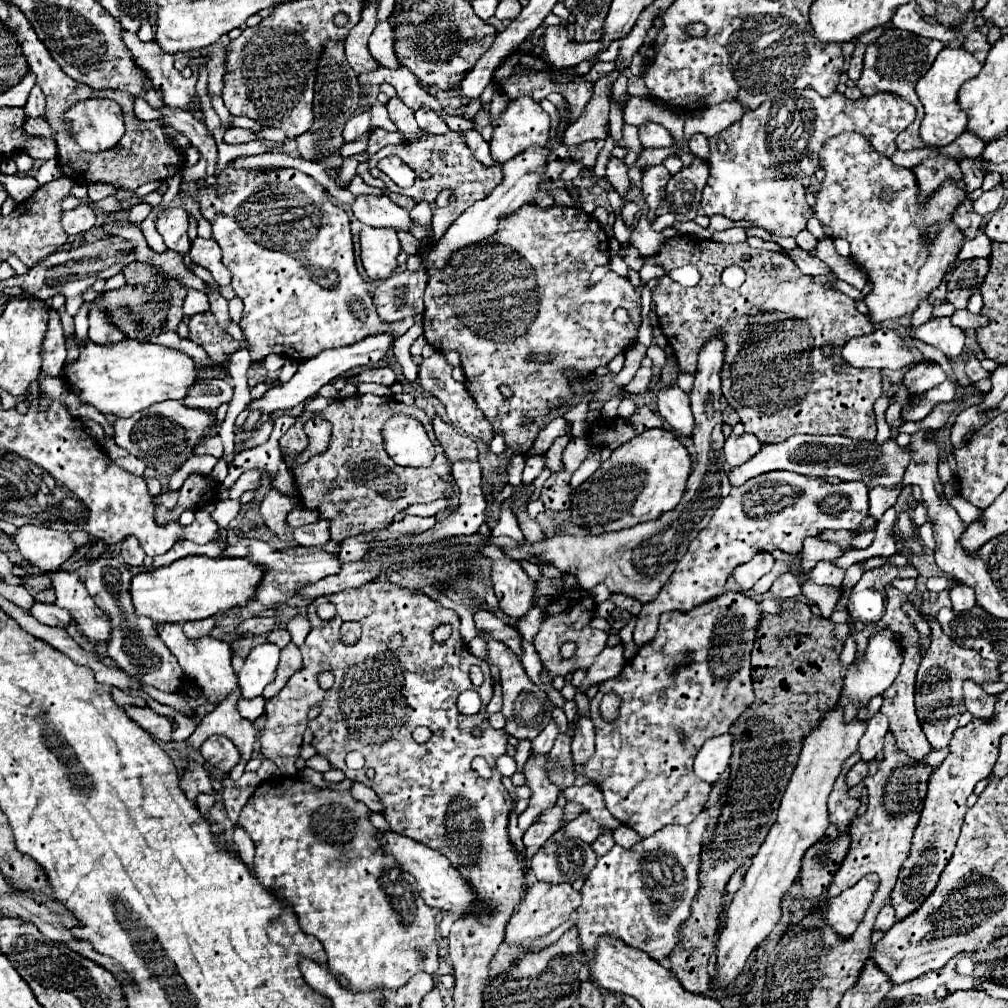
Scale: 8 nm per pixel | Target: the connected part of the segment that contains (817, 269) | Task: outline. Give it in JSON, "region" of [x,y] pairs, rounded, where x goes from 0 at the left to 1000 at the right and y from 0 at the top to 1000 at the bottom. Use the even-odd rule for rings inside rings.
{"region":[[[791,246],[791,248],[779,248],[779,252],[795,266],[797,272],[803,274],[822,274],[824,268],[818,260],[814,260],[811,254],[803,254],[799,248]]]}

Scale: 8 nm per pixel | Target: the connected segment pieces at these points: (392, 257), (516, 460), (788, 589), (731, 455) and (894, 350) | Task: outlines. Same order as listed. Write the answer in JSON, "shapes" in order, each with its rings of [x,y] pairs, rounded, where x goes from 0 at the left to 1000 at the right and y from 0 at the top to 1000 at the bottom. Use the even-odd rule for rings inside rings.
{"shapes":[[[[358,226],[358,260],[368,278],[382,278],[394,268],[394,252],[398,240],[392,228],[386,226]]],[[[507,452],[503,456],[503,474],[505,474],[507,482],[515,482],[517,480],[519,462],[521,462],[521,454],[519,452]]],[[[779,567],[775,569],[763,583],[763,591],[771,593],[771,595],[781,595],[781,593],[789,593],[791,589],[795,589],[795,581],[791,579],[789,569]]],[[[735,431],[735,433],[721,433],[719,440],[717,440],[717,452],[719,458],[725,464],[731,464],[735,460],[739,460],[741,456],[745,456],[751,448],[755,446],[755,438],[751,437],[751,433],[745,431]]],[[[880,325],[844,335],[834,345],[834,355],[848,365],[884,365],[892,367],[906,361],[906,351],[896,335]]]]}

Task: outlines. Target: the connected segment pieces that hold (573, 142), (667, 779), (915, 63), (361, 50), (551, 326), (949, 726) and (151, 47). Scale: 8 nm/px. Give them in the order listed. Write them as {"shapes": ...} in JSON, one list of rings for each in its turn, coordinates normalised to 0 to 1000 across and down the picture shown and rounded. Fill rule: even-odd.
{"shapes":[[[[610,69],[604,77],[596,77],[590,81],[590,93],[588,99],[580,105],[580,111],[576,119],[570,123],[564,123],[561,129],[561,145],[570,147],[586,137],[600,137],[602,135],[602,117],[604,117],[604,85],[614,75]]],[[[719,587],[711,595],[705,595],[684,607],[656,609],[650,635],[640,639],[620,659],[612,673],[594,679],[594,687],[588,690],[586,704],[590,716],[590,748],[580,758],[572,758],[568,768],[584,770],[598,786],[600,802],[616,817],[634,825],[634,829],[646,829],[660,817],[686,817],[701,800],[705,778],[691,774],[688,768],[688,752],[699,734],[719,728],[735,710],[735,706],[749,694],[743,649],[753,613],[755,605],[751,597],[729,587]],[[680,647],[686,647],[686,659],[664,673],[668,663],[678,657]],[[606,687],[616,692],[616,700],[614,710],[602,716],[594,706],[594,698],[596,692]]],[[[880,28],[878,34],[860,46],[858,52],[858,67],[854,77],[850,79],[850,87],[854,89],[856,95],[866,95],[870,91],[884,91],[894,95],[896,99],[900,99],[902,103],[906,103],[910,107],[910,117],[908,121],[902,124],[892,135],[890,135],[890,147],[892,149],[906,149],[906,147],[916,147],[918,143],[914,143],[912,137],[912,123],[916,119],[916,103],[912,101],[910,93],[908,93],[908,83],[914,75],[920,73],[920,69],[924,67],[924,63],[928,62],[930,54],[936,50],[938,46],[930,40],[922,40],[916,36],[910,36],[906,32],[900,30],[890,30],[890,28]]],[[[368,2],[362,10],[360,16],[356,20],[356,24],[352,28],[348,28],[344,40],[342,40],[342,56],[348,67],[352,67],[354,73],[358,71],[368,71],[368,67],[372,67],[372,58],[368,56],[366,48],[364,48],[364,40],[374,24],[374,2]]],[[[517,204],[515,210],[509,210],[509,214],[503,214],[501,218],[497,218],[493,232],[489,232],[485,238],[481,238],[481,242],[469,242],[465,246],[459,246],[455,250],[453,256],[449,256],[449,262],[445,262],[445,266],[441,268],[432,268],[432,266],[424,266],[426,268],[426,282],[422,288],[422,310],[420,310],[420,321],[422,321],[422,335],[428,343],[432,343],[434,347],[441,349],[441,347],[453,347],[457,351],[457,361],[461,367],[461,383],[465,387],[465,391],[469,393],[469,397],[473,399],[473,403],[479,407],[481,415],[487,419],[489,423],[489,431],[497,431],[501,437],[501,442],[505,448],[509,450],[523,450],[525,444],[529,442],[531,435],[539,421],[545,419],[547,413],[551,413],[551,409],[555,409],[559,403],[555,399],[566,399],[570,393],[568,381],[563,375],[563,367],[572,369],[572,371],[586,371],[592,363],[602,363],[612,351],[620,351],[632,335],[632,327],[636,323],[636,284],[628,284],[624,280],[624,276],[618,276],[610,270],[602,270],[598,278],[594,278],[592,282],[584,284],[582,276],[586,272],[586,268],[590,266],[590,262],[602,262],[604,260],[604,238],[602,232],[598,230],[598,226],[594,224],[594,220],[588,214],[582,214],[576,206],[559,206],[559,204],[547,204],[547,206],[535,206],[535,204]],[[572,260],[578,260],[576,266],[572,266]],[[612,304],[618,304],[624,312],[626,312],[626,319],[624,321],[612,321],[608,317],[608,310]],[[531,353],[547,353],[545,359],[535,359],[531,357]],[[503,381],[505,387],[509,389],[507,395],[501,395],[495,389],[495,383]],[[527,414],[530,421],[525,426],[517,425],[519,415]]],[[[929,612],[922,615],[922,621],[924,623],[924,641],[918,647],[912,667],[910,667],[908,702],[910,702],[910,710],[912,710],[912,716],[916,720],[916,726],[922,738],[932,744],[941,738],[943,728],[949,722],[951,710],[957,706],[957,700],[953,698],[955,675],[962,674],[971,680],[977,676],[989,676],[991,658],[977,655],[965,645],[957,645],[955,641],[949,641],[941,631],[936,629]]],[[[122,30],[122,42],[130,50],[136,63],[140,63],[140,67],[144,67],[148,71],[152,83],[156,83],[156,87],[160,87],[160,91],[164,95],[164,103],[186,109],[188,99],[193,95],[195,79],[182,77],[180,71],[174,69],[174,65],[172,65],[172,56],[168,56],[166,52],[160,52],[156,42],[152,42],[152,40],[142,42],[142,40],[138,40],[138,36],[134,32],[128,32],[128,30]]]]}

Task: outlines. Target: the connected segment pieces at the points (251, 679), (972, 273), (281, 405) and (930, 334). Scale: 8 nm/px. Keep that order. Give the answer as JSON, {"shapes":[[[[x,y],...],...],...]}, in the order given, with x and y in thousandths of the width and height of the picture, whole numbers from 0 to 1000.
{"shapes":[[[[269,637],[255,639],[243,653],[241,663],[235,667],[239,690],[249,694],[261,688],[261,683],[273,673],[273,663],[277,657],[277,643]]],[[[963,256],[951,260],[939,274],[939,300],[947,306],[957,306],[963,292],[975,282],[981,268],[981,256]]],[[[374,331],[374,333],[366,333],[354,341],[348,341],[348,343],[342,343],[342,345],[328,345],[328,347],[322,347],[318,349],[316,353],[313,355],[307,355],[307,357],[301,357],[297,359],[297,367],[291,371],[291,375],[283,381],[277,381],[277,383],[269,383],[259,395],[255,397],[249,397],[245,407],[247,409],[271,409],[271,407],[285,407],[285,405],[293,405],[295,401],[299,401],[303,395],[311,393],[316,389],[318,383],[326,381],[328,377],[336,375],[338,371],[346,369],[348,365],[354,365],[354,363],[370,363],[372,359],[376,359],[384,345],[390,341],[390,333],[388,331]]],[[[924,315],[910,327],[904,327],[904,333],[932,345],[943,359],[949,359],[953,355],[957,331],[953,329],[953,325],[945,323],[941,315]]]]}

